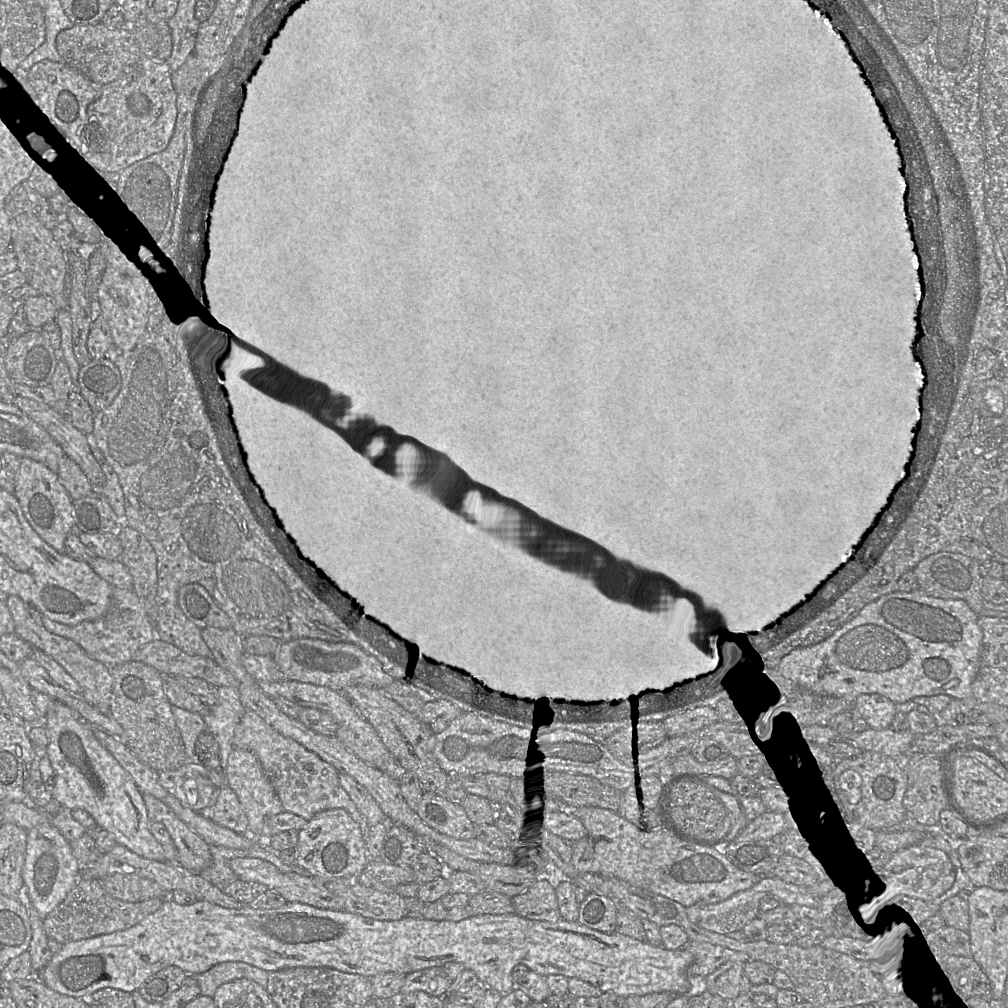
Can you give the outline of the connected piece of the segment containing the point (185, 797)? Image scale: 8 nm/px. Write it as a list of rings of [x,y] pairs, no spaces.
[[[196,760],[176,770],[160,772],[159,782],[184,807],[197,812],[204,812],[215,789],[207,769]]]

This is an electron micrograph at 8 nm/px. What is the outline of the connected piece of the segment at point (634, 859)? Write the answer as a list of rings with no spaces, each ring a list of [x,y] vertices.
[[[584,807],[579,809],[570,809],[572,814],[578,818],[585,828],[586,834],[581,840],[571,843],[572,845],[572,863],[577,869],[579,874],[593,874],[604,878],[618,878],[623,881],[628,882],[631,885],[637,886],[639,888],[648,890],[655,894],[662,895],[669,899],[679,902],[685,907],[689,907],[696,903],[718,903],[727,898],[731,897],[733,894],[747,890],[751,888],[758,880],[759,876],[742,871],[738,869],[724,854],[721,845],[706,845],[699,843],[697,841],[689,840],[680,834],[678,834],[672,826],[665,826],[662,823],[659,825],[652,826],[637,826],[623,817],[621,817],[617,812],[605,809],[605,808],[595,808],[595,807]]]

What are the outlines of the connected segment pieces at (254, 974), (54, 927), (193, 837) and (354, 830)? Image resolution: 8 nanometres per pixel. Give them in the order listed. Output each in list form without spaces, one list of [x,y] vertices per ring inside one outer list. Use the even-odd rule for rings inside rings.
[[[228,961],[194,976],[200,986],[201,995],[213,997],[221,985],[240,978],[251,979],[266,988],[269,972],[245,962]]]
[[[81,878],[64,900],[43,918],[43,928],[47,938],[61,945],[99,935],[128,929],[163,904],[165,898],[151,898],[140,902],[124,902],[109,895],[100,885],[100,879]]]
[[[143,794],[149,821],[162,823],[177,850],[176,863],[194,873],[211,864],[210,845],[180,820],[163,802],[150,794]]]
[[[344,809],[322,811],[298,831],[295,863],[312,876],[322,879],[357,877],[367,862],[367,845],[360,825]]]

